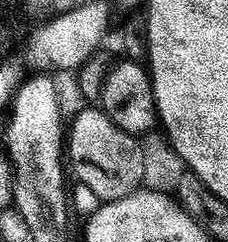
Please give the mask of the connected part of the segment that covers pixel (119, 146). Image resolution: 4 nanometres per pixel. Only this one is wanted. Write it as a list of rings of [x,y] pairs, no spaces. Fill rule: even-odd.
[[[84,108],[73,116],[66,130],[66,162],[76,173],[76,182],[86,184],[100,198],[101,203],[130,196],[142,186],[142,156],[144,147],[137,135],[128,134],[100,108]]]

